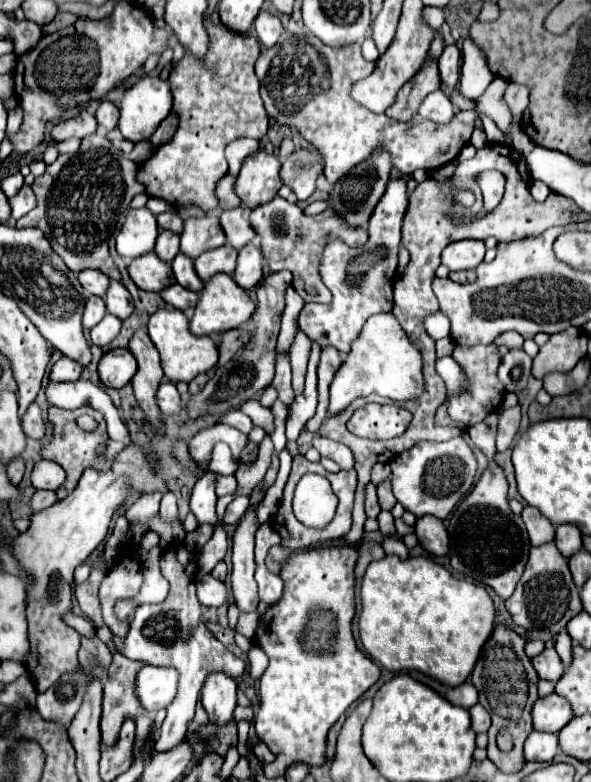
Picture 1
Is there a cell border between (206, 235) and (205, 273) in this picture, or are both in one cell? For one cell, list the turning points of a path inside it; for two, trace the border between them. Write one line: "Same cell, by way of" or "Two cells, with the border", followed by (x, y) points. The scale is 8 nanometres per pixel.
Two cells, with the border (194, 261), (201, 254), (203, 254), (203, 252), (219, 248), (219, 246), (223, 246), (223, 244), (226, 243)

